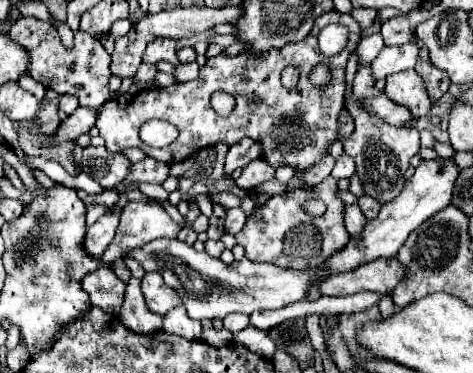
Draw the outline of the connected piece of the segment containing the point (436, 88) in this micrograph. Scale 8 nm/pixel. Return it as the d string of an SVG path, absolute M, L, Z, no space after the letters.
M420 42L420 58L416 64L416 72L424 78L432 102L438 102L448 92L448 86L450 86L448 74L444 74L436 66L432 66L432 62L428 58L428 48L422 42Z

